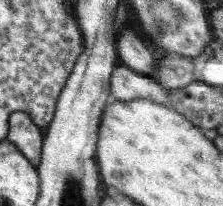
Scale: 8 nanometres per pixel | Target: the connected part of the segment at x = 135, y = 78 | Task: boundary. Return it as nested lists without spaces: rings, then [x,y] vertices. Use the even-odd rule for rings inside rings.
[[[114,66],[109,83],[111,101],[145,98],[169,107],[166,90],[152,77],[135,74],[127,66]]]

